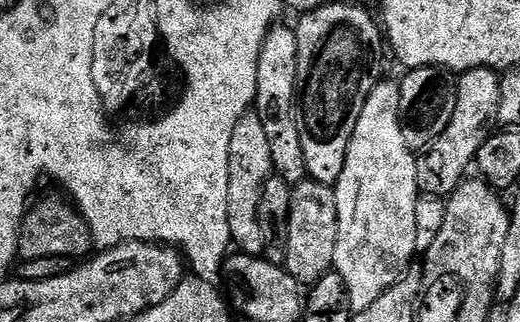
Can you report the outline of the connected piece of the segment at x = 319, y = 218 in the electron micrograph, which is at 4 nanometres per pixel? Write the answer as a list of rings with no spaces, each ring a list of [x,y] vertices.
[[[306,178],[304,183],[296,184],[291,193],[291,209],[289,220],[285,226],[283,236],[283,266],[286,271],[295,277],[295,281],[302,285],[318,283],[324,275],[334,270],[333,258],[335,257],[335,241],[337,240],[337,193],[330,184],[317,183],[311,178]]]

